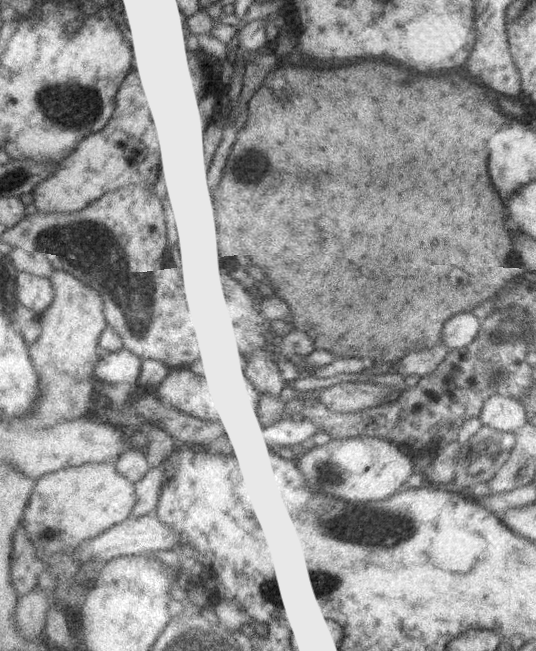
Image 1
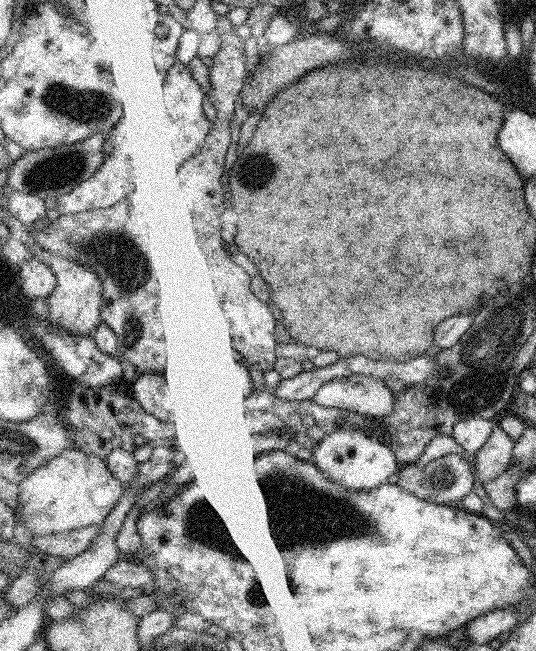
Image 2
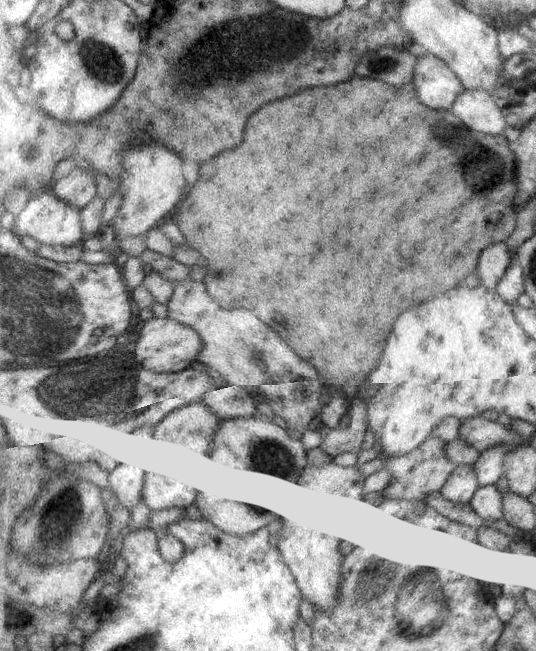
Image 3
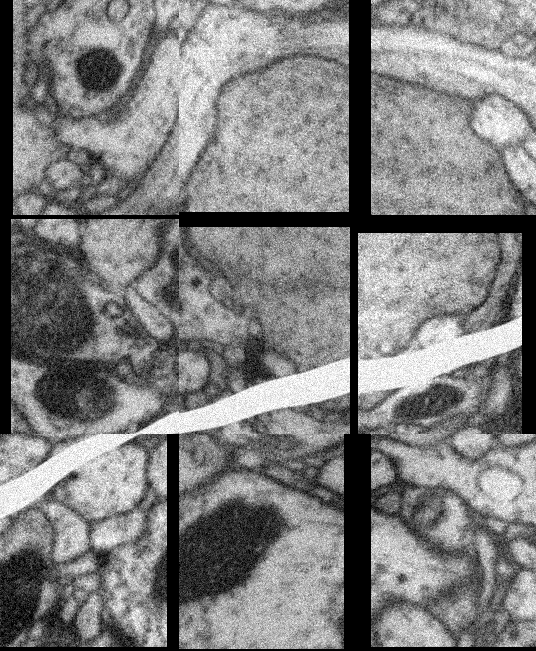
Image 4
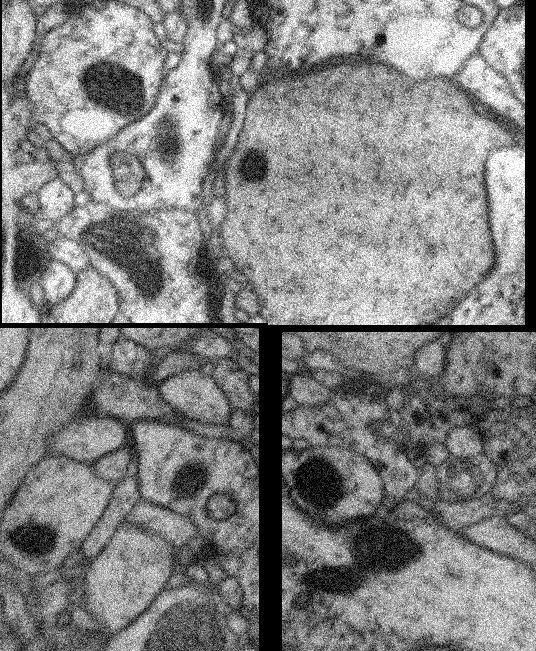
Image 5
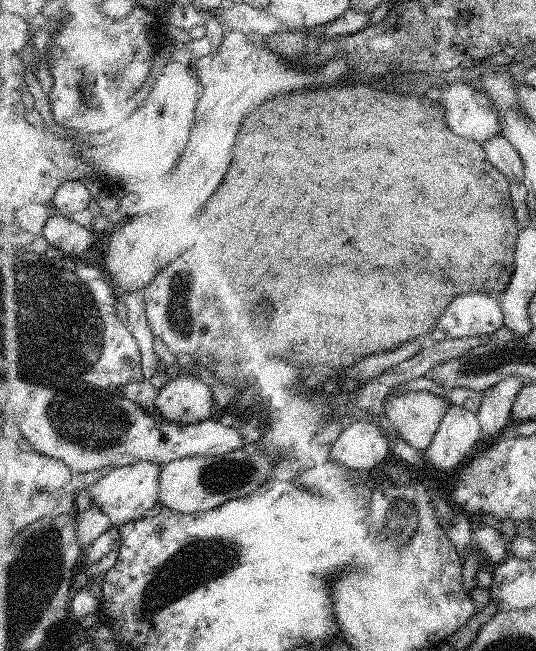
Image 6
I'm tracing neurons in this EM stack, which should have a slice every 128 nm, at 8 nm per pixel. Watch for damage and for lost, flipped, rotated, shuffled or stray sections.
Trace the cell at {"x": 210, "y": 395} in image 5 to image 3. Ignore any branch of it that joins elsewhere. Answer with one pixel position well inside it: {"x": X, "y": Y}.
{"x": 167, "y": 347}

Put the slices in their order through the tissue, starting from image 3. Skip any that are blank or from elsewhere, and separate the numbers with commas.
3, 6, 4, 2, 1, 5

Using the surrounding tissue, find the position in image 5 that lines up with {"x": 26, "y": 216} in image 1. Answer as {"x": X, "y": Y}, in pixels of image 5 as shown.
{"x": 74, "y": 202}

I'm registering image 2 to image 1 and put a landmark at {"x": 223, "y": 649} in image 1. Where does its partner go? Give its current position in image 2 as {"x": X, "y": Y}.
{"x": 214, "y": 640}

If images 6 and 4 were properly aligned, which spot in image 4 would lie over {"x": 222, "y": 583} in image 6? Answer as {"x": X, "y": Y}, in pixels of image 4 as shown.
{"x": 214, "y": 600}

